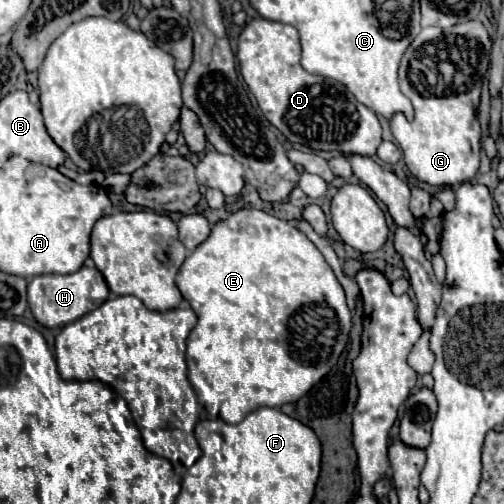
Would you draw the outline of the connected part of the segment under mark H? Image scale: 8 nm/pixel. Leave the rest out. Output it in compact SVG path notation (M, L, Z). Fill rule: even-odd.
M83 266L75 274L43 274L29 282L29 308L35 320L47 328L65 326L83 314L99 308L109 298L109 286L97 268Z

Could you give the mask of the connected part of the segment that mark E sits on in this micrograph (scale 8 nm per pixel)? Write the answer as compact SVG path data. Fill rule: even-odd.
M239 210L231 214L227 220L217 222L211 230L211 236L203 244L199 244L199 248L191 256L187 256L187 260L177 272L175 282L183 298L191 304L191 308L195 310L199 318L197 326L191 330L187 338L187 372L189 372L189 382L193 386L193 392L199 403L198 422L219 418L227 424L239 424L239 420L243 420L255 408L261 408L261 406L277 408L287 402L297 402L313 384L317 384L331 370L333 352L335 352L335 358L339 358L339 354L343 352L347 344L349 330L351 330L351 312L345 302L345 292L331 270L331 266L325 262L323 254L315 248L315 244L305 234L301 234L293 224L281 218L269 216L261 210Z

